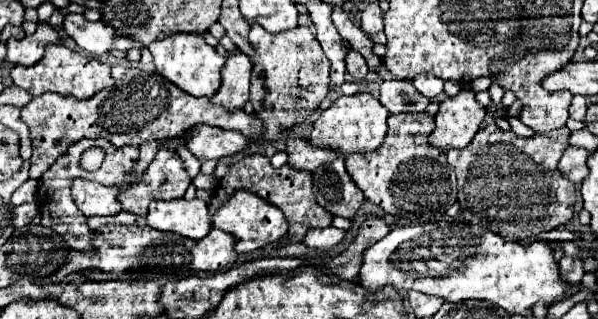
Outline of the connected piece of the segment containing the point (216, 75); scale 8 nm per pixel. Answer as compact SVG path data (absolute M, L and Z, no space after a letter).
M176 33L166 39L154 41L148 45L148 51L154 57L156 73L178 85L182 91L194 97L212 97L218 91L218 85L222 83L220 71L226 63L222 55L216 53L214 47L210 47L202 35L196 33Z

